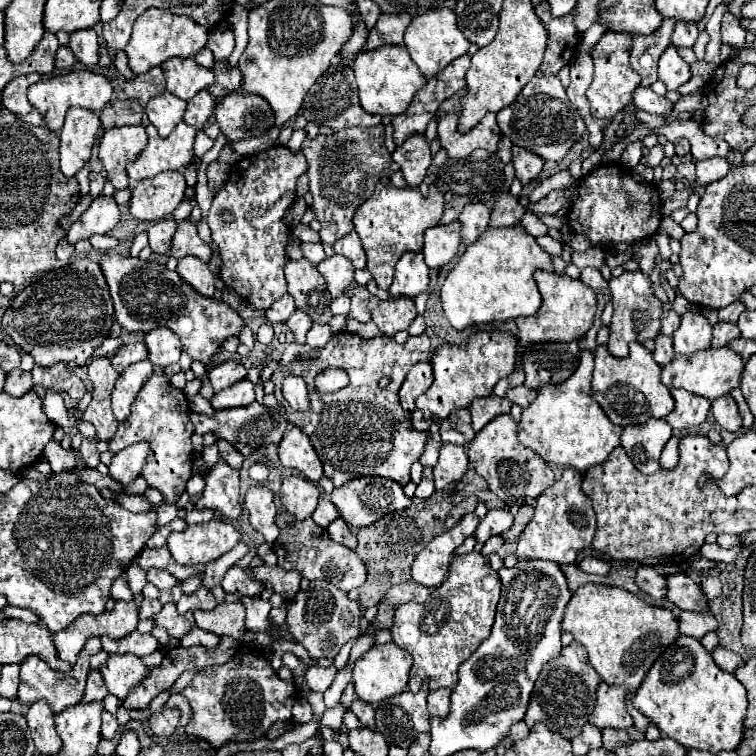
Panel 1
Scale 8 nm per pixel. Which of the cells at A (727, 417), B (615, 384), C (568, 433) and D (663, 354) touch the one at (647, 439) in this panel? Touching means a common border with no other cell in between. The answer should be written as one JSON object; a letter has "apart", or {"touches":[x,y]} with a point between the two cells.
{"A":"apart","B":{"touches":[644,421]},"C":{"touches":[620,436]},"D":"apart"}

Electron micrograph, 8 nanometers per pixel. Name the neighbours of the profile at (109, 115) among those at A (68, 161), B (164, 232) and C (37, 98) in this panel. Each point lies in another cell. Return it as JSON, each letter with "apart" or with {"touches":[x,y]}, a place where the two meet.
{"A":{"touches":[99,121]},"B":"apart","C":{"touches":[105,105]}}

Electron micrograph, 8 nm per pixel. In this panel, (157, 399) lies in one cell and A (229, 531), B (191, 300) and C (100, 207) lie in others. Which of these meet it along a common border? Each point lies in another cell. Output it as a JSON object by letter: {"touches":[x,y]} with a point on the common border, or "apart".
{"A":"apart","B":"apart","C":"apart"}

